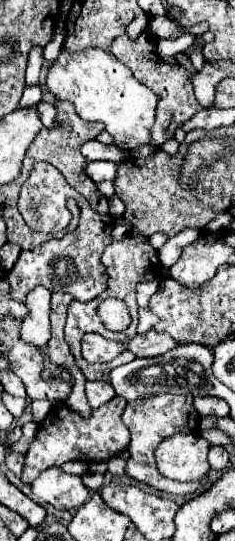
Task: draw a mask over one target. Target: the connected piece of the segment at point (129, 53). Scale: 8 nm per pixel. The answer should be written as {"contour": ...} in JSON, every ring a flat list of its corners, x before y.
{"contour":[[148,28,142,30,142,34,138,38,130,38,130,36,116,36,112,46,110,46,110,52,122,62,126,64,134,78,148,86,158,98,162,98,158,102,158,108,156,108,156,120,154,120,154,126,152,126,152,138,150,138,150,146,154,148,160,148,166,140,174,138,174,130,184,122,188,120,188,116,200,112,200,104,196,104,196,96,194,96,194,88,192,88,192,76,196,74,196,68,192,66,190,62,190,56,186,52,180,52,176,56,170,56,170,58,162,58,158,52,156,52,156,42,158,42,158,36,154,36]]}

